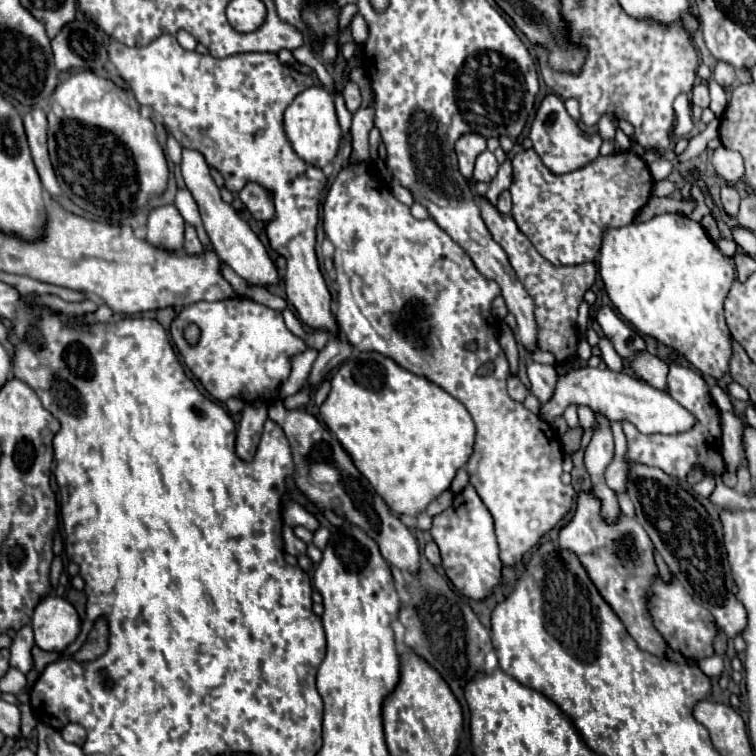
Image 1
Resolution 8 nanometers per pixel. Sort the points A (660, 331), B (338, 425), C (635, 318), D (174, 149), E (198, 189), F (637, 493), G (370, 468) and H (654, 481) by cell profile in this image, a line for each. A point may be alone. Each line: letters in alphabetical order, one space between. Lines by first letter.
A C
B G
D
E
F H

